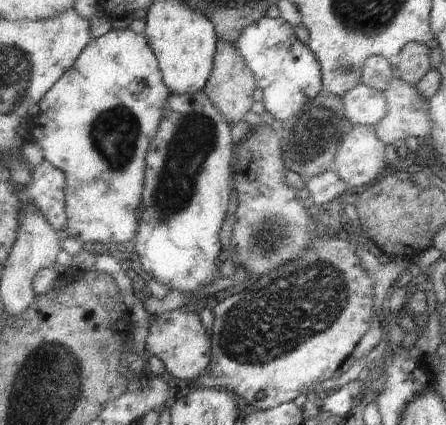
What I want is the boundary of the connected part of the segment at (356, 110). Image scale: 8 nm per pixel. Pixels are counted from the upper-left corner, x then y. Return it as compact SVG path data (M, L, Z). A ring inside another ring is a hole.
M357 84L342 97L346 117L354 124L377 125L388 114L383 90Z

